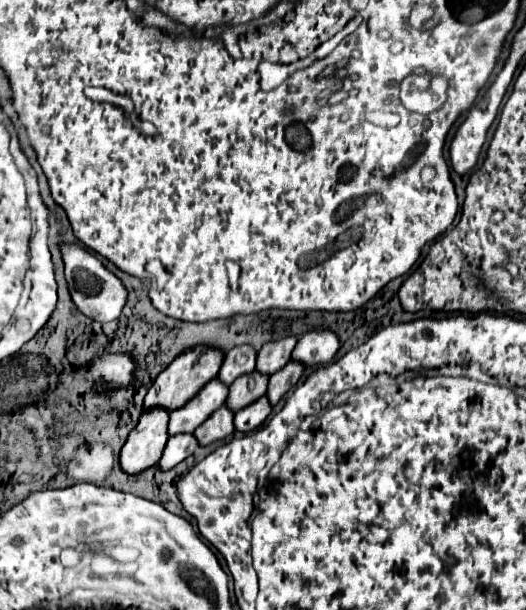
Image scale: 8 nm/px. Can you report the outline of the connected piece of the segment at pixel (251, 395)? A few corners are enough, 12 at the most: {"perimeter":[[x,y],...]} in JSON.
{"perimeter":[[241,376],[229,386],[227,408],[237,412],[267,392],[267,376]]}

